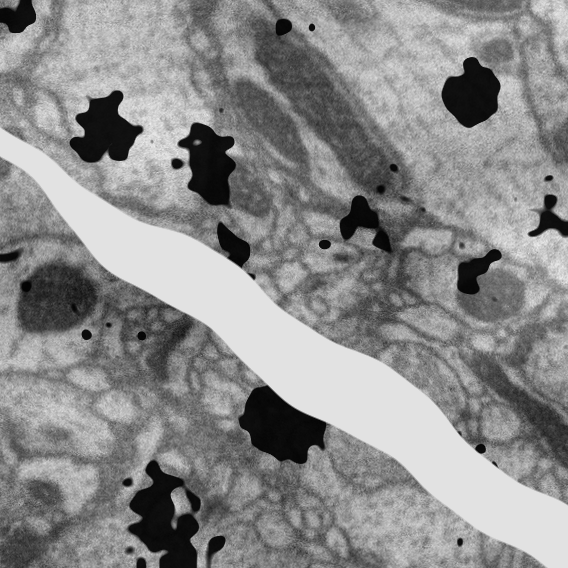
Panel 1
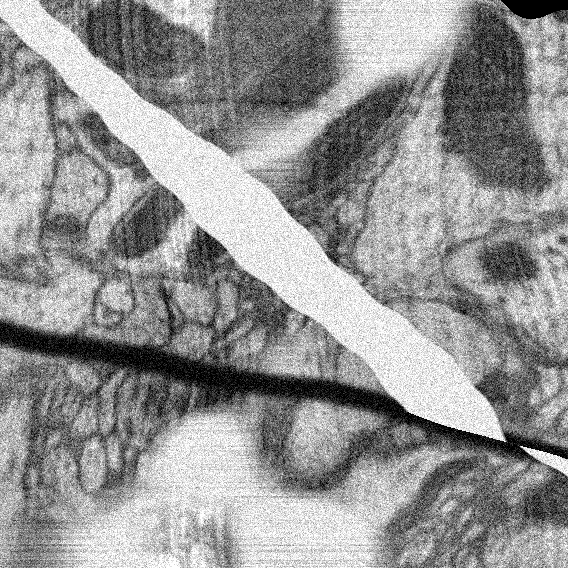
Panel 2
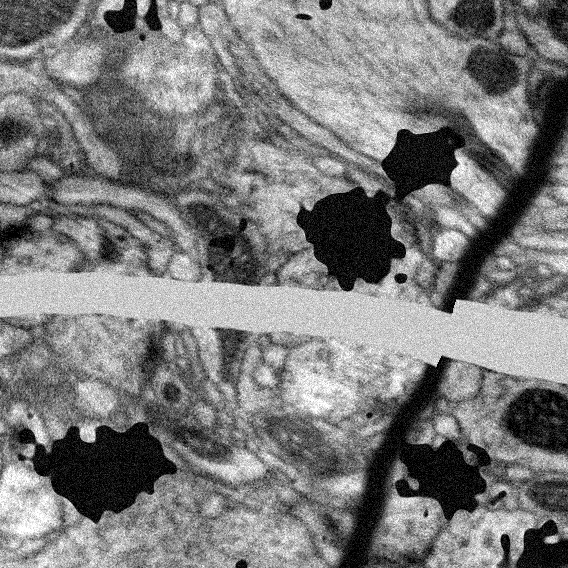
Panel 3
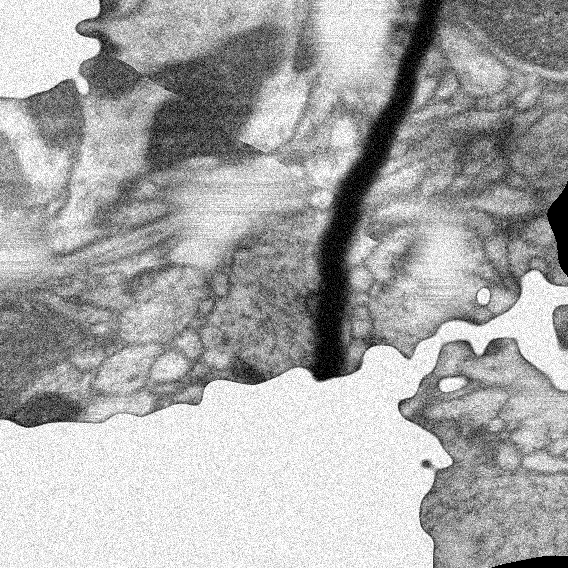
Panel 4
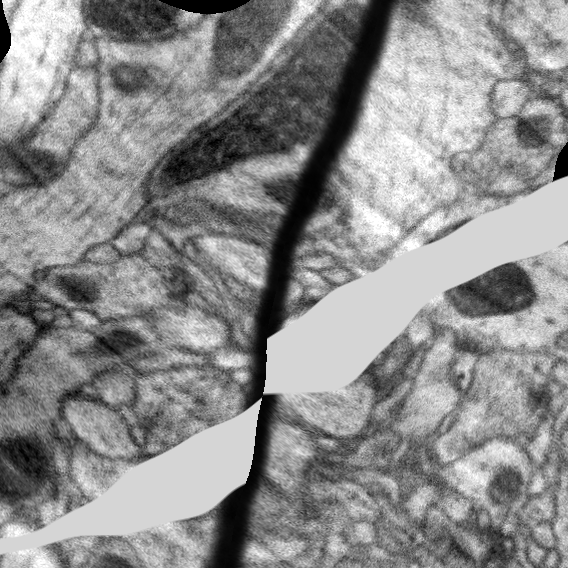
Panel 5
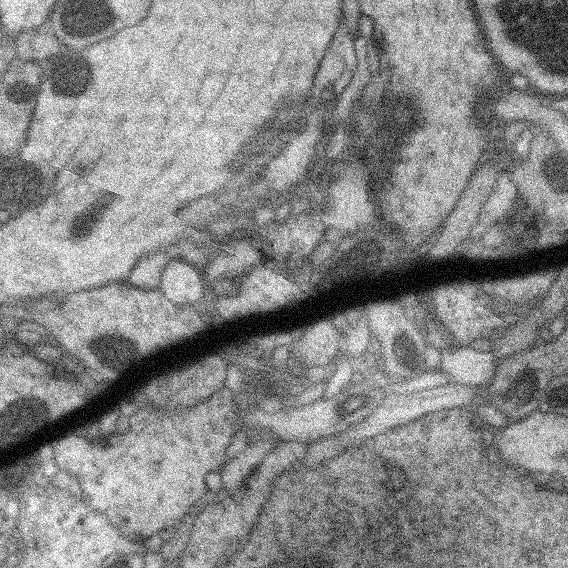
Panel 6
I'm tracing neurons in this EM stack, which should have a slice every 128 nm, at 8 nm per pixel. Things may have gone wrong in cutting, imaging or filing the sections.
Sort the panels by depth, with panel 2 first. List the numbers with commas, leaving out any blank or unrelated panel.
2, 5, 1, 6, 3, 4

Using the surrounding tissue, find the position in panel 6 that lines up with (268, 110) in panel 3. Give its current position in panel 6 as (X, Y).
(299, 147)

